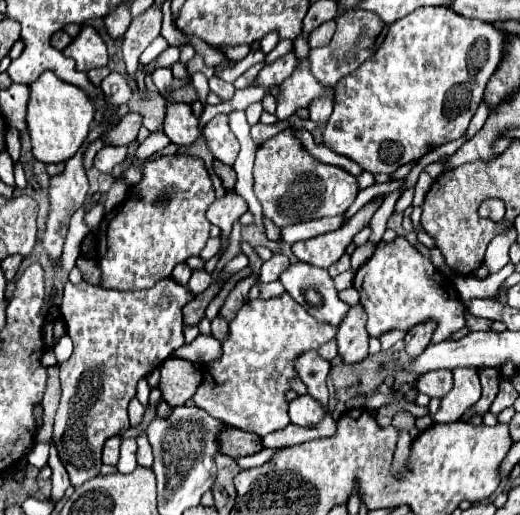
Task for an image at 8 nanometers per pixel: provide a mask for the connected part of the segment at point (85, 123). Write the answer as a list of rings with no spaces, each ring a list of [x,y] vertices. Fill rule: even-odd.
[[[49,70],[43,72],[35,82],[29,84],[27,132],[31,136],[33,156],[41,162],[65,162],[67,158],[71,158],[79,150],[81,142],[87,138],[93,114],[95,108],[85,90],[59,80]]]

